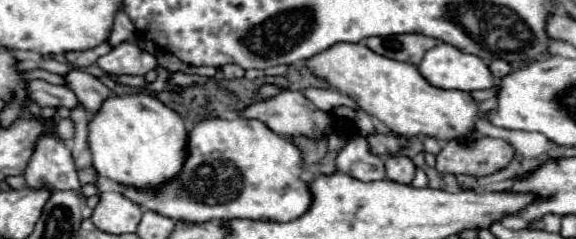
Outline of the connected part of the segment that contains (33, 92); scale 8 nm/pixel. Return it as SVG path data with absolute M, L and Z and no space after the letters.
M29 80L25 84L27 90L27 98L29 102L33 102L35 106L65 106L65 108L75 108L79 106L77 96L67 88L67 86L53 86L45 80Z

